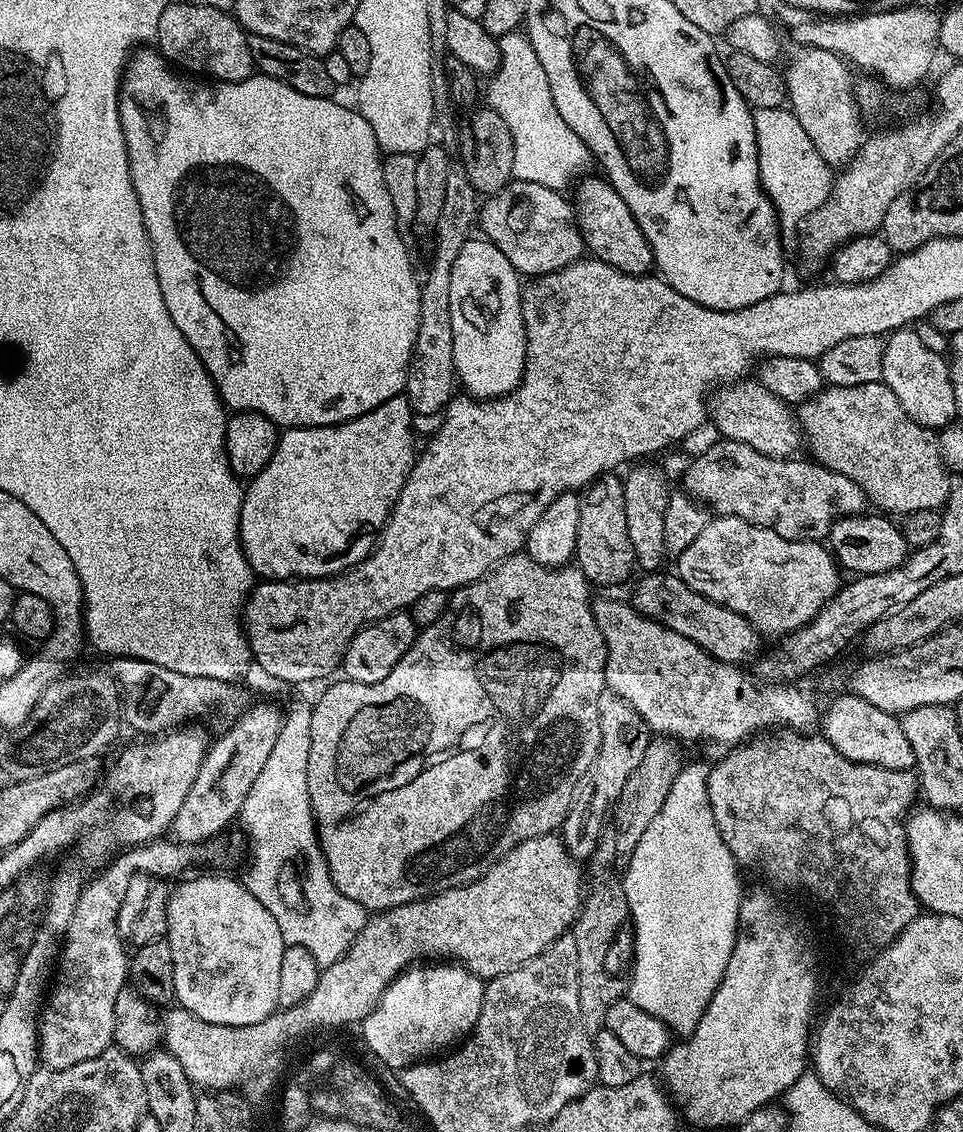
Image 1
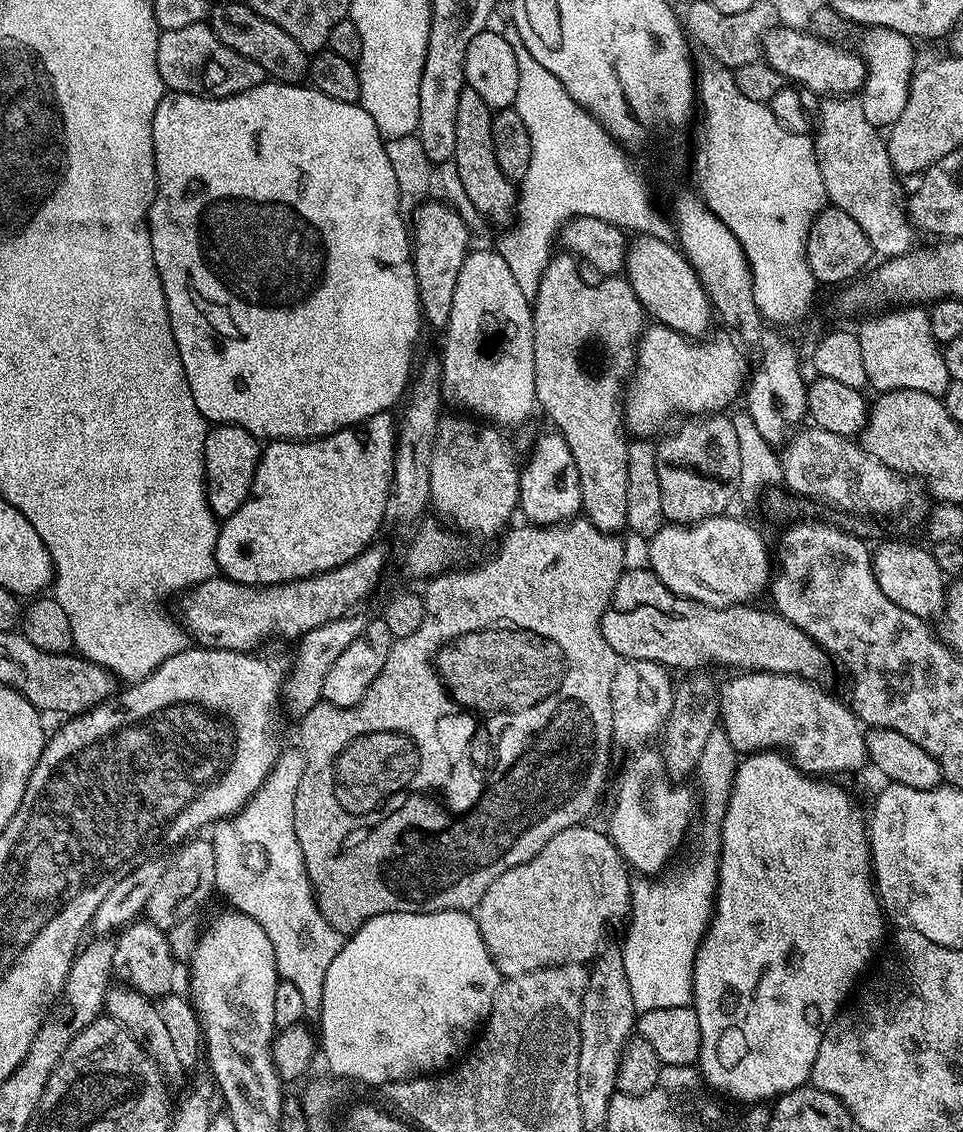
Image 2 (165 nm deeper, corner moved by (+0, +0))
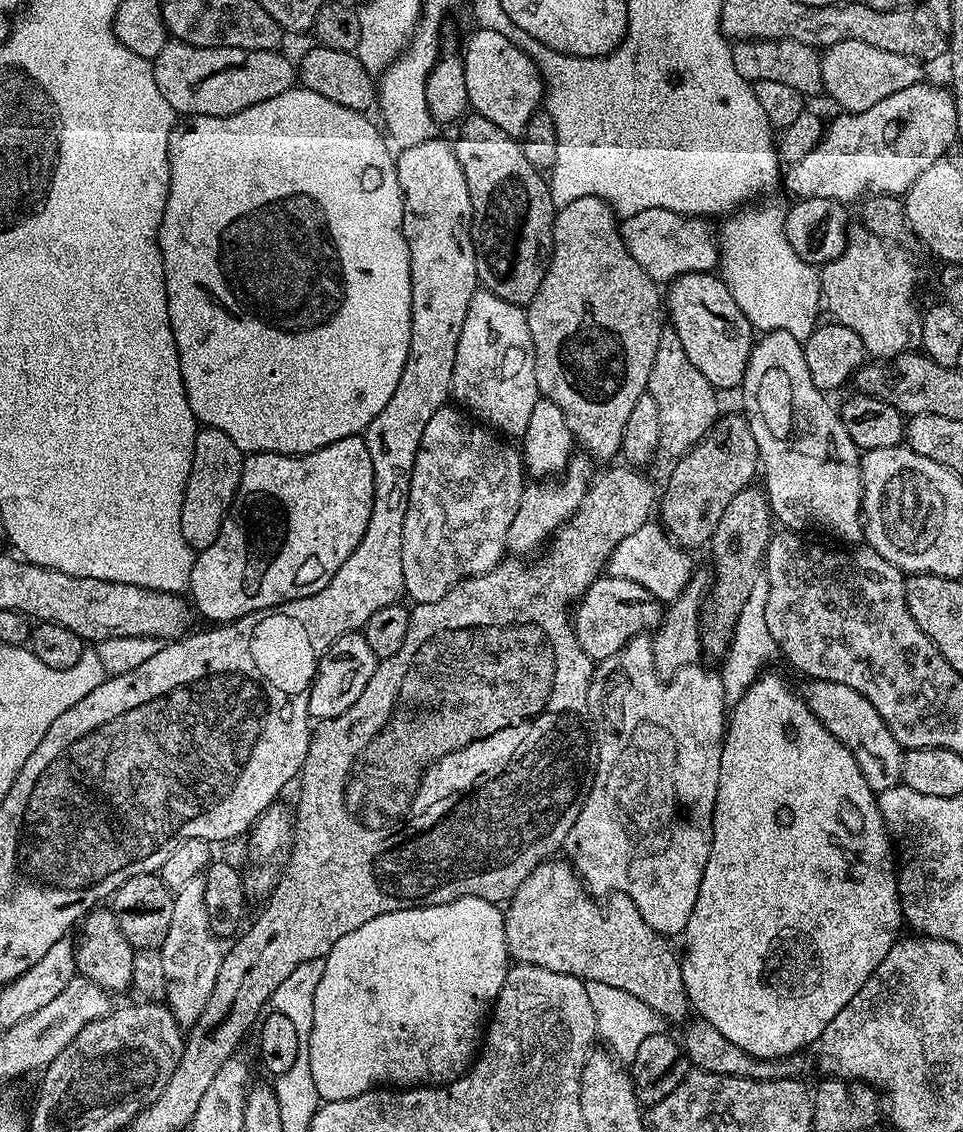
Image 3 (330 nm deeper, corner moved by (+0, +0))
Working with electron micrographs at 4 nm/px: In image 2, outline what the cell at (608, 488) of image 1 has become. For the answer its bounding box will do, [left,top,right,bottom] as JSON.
[532,255,646,533]

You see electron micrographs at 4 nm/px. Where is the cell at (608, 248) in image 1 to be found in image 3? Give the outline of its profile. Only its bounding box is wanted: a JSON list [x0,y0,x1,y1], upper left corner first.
[666,272,754,390]

